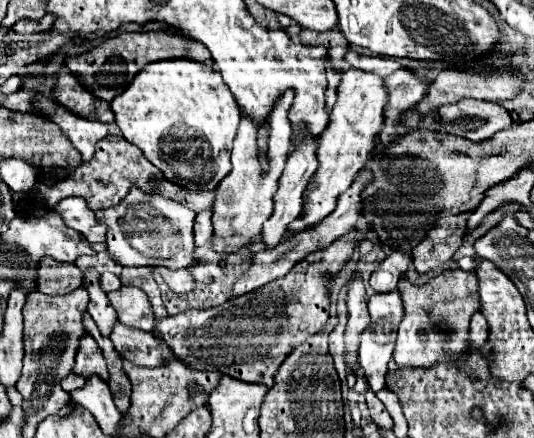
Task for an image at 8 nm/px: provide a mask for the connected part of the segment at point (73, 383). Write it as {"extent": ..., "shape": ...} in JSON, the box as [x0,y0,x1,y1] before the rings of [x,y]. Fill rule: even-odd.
{"extent":[61,372,85,392],"shape":[[[75,372],[67,374],[67,376],[61,380],[61,386],[63,386],[67,392],[73,392],[73,390],[77,390],[77,388],[83,388],[83,384],[85,384],[85,378],[83,378],[81,374],[75,374]]]}

